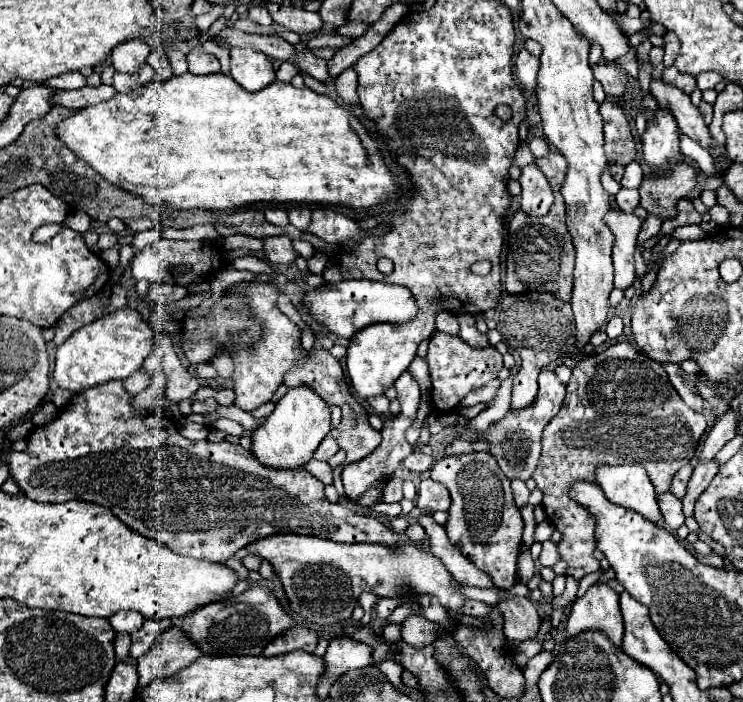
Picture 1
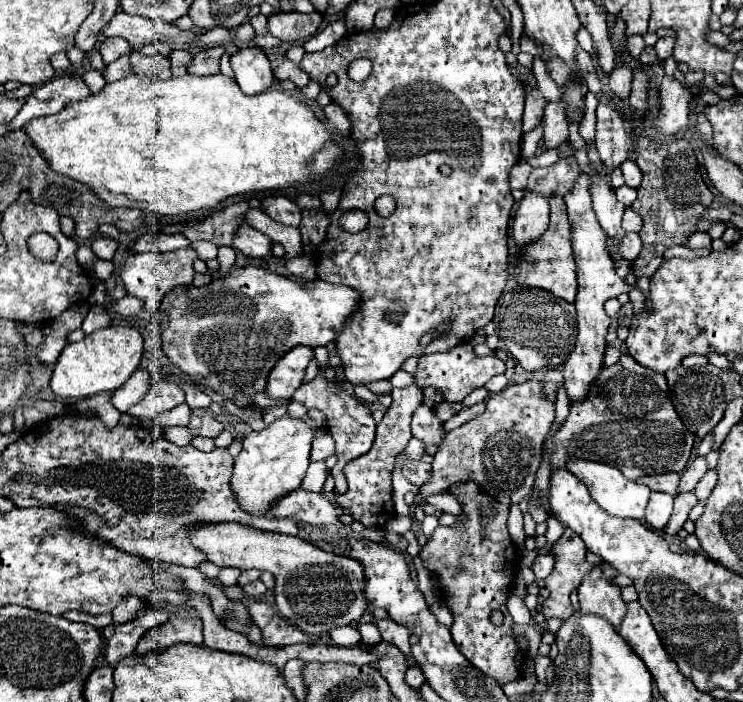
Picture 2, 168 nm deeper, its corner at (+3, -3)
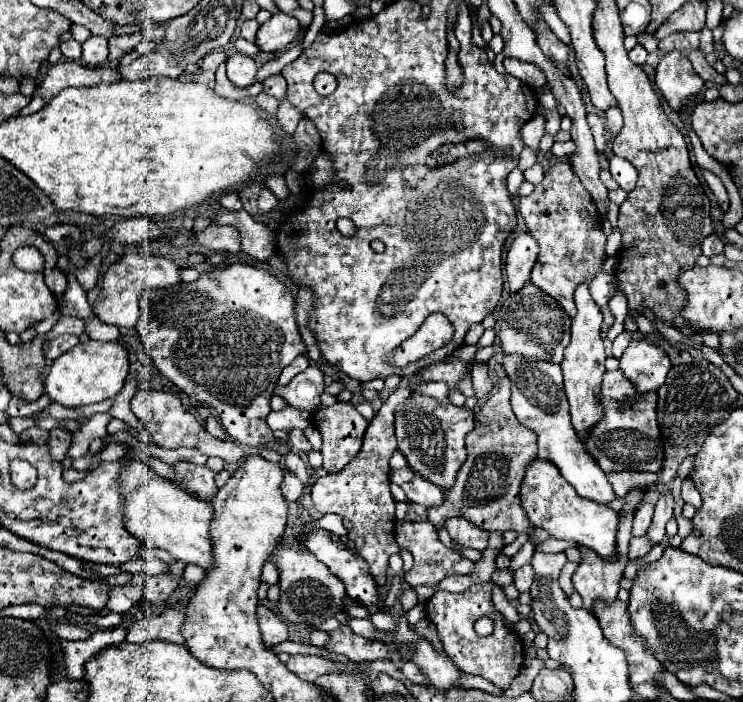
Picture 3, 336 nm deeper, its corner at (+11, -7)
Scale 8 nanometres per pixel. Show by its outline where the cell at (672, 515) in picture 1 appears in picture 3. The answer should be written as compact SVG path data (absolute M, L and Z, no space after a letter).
M643 502L637 510L635 510L635 518L633 518L633 536L645 536L647 528L651 526L653 520L653 502Z

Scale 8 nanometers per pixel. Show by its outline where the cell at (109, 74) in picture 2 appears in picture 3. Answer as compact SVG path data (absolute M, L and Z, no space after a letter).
M141 32L135 34L125 34L125 36L115 36L109 40L109 62L115 64L121 60L123 54L127 54L129 50L133 50L137 44L141 42Z

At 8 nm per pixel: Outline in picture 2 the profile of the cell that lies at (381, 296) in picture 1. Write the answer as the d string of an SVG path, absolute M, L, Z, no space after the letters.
M243 266L235 268L227 276L213 278L207 286L179 286L165 294L159 308L161 344L169 362L179 368L193 384L205 386L233 402L239 394L263 392L269 372L291 348L317 348L333 342L357 302L357 290L347 286L329 284L323 280L305 282L269 272L259 266Z

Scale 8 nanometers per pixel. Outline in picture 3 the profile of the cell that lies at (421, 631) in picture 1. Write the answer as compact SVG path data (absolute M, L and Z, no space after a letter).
M367 618L365 620L349 620L349 628L367 640L383 640L385 638L385 632L377 630Z

